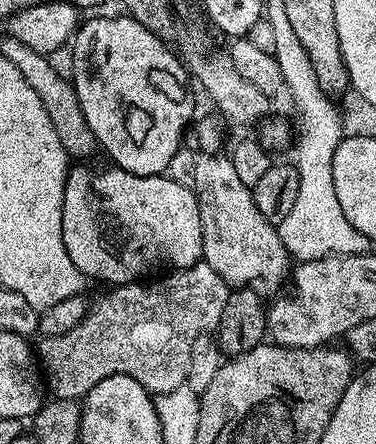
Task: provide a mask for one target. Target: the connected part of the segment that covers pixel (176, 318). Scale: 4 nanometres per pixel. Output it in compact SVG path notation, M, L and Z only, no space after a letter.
M199 263L188 269L167 272L145 283L116 285L109 291L111 293L104 294L95 305L93 302L89 306L86 318L72 327L68 335L42 337L36 345L36 357L45 384L48 389L50 384L55 398L64 401L85 398L86 393L92 391L100 379L108 379L108 375L132 375L132 379L136 379L136 383L143 385L151 395L183 388L192 361L192 345L202 334L209 334L222 324L224 307L232 289L224 279L220 279L220 275L216 275L216 271L212 271L212 267Z

